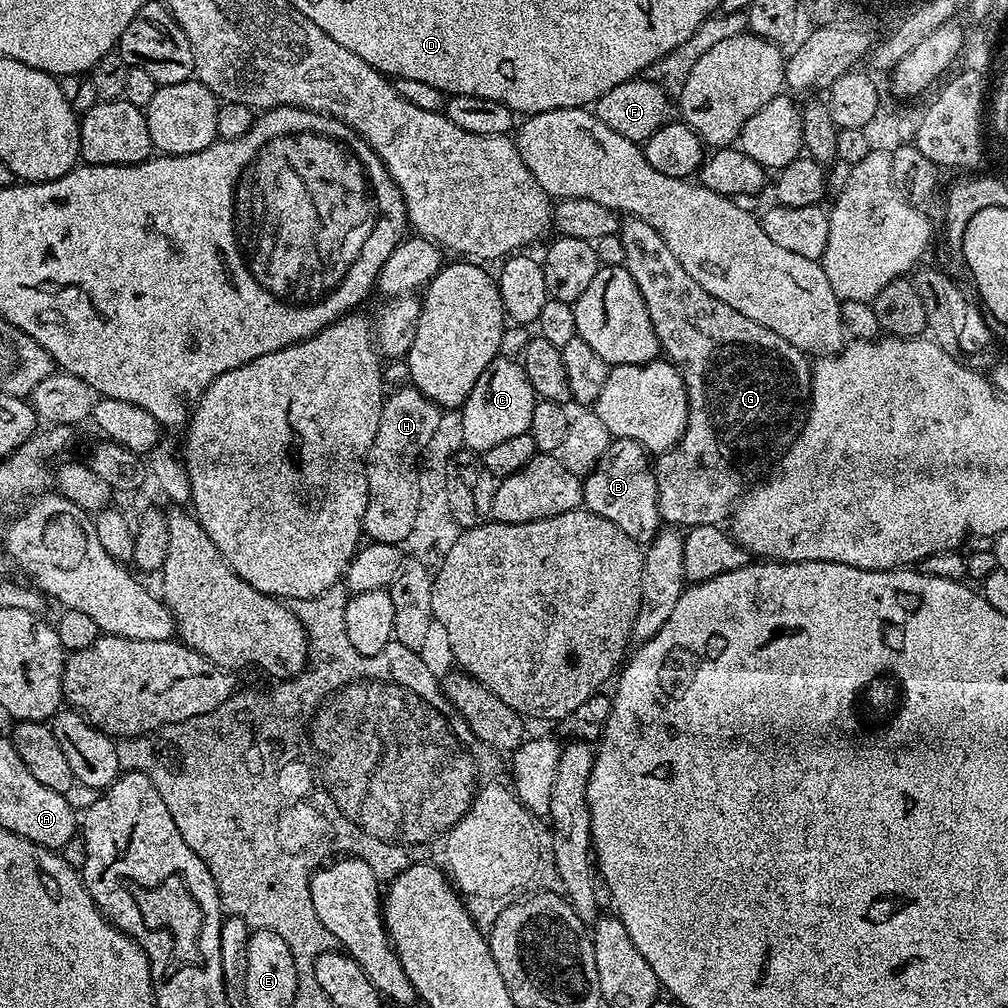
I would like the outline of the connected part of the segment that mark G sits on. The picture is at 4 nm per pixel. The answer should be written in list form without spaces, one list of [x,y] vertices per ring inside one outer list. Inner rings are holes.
[[[635,218],[625,219],[620,226],[619,240],[620,248],[624,251],[623,267],[628,269],[630,278],[634,278],[634,282],[646,302],[646,310],[650,310],[650,322],[658,334],[661,349],[665,353],[669,352],[667,355],[670,357],[671,363],[675,364],[677,370],[680,371],[680,376],[688,388],[688,422],[686,430],[676,447],[668,452],[659,453],[654,460],[657,494],[656,508],[660,511],[660,519],[668,526],[684,524],[683,527],[685,529],[697,528],[703,524],[723,525],[731,517],[732,510],[736,507],[736,501],[746,491],[746,483],[744,484],[744,456],[752,456],[755,452],[768,452],[771,448],[776,447],[784,450],[796,439],[798,429],[802,424],[802,409],[807,405],[809,396],[812,395],[812,364],[805,353],[799,352],[793,344],[786,342],[786,338],[778,338],[778,334],[774,334],[774,330],[766,330],[766,326],[758,326],[758,322],[753,322],[751,318],[746,318],[746,314],[738,314],[738,310],[734,310],[731,306],[726,306],[726,302],[718,302],[718,298],[706,294],[706,290],[702,290],[702,286],[698,286],[698,282],[694,282],[694,278],[690,278],[690,274],[686,274],[686,270],[682,270],[682,262],[678,262],[678,258],[674,258],[674,254],[670,251],[670,246],[666,246],[666,242],[662,242],[662,238],[658,234],[658,230],[654,230],[654,226]]]

